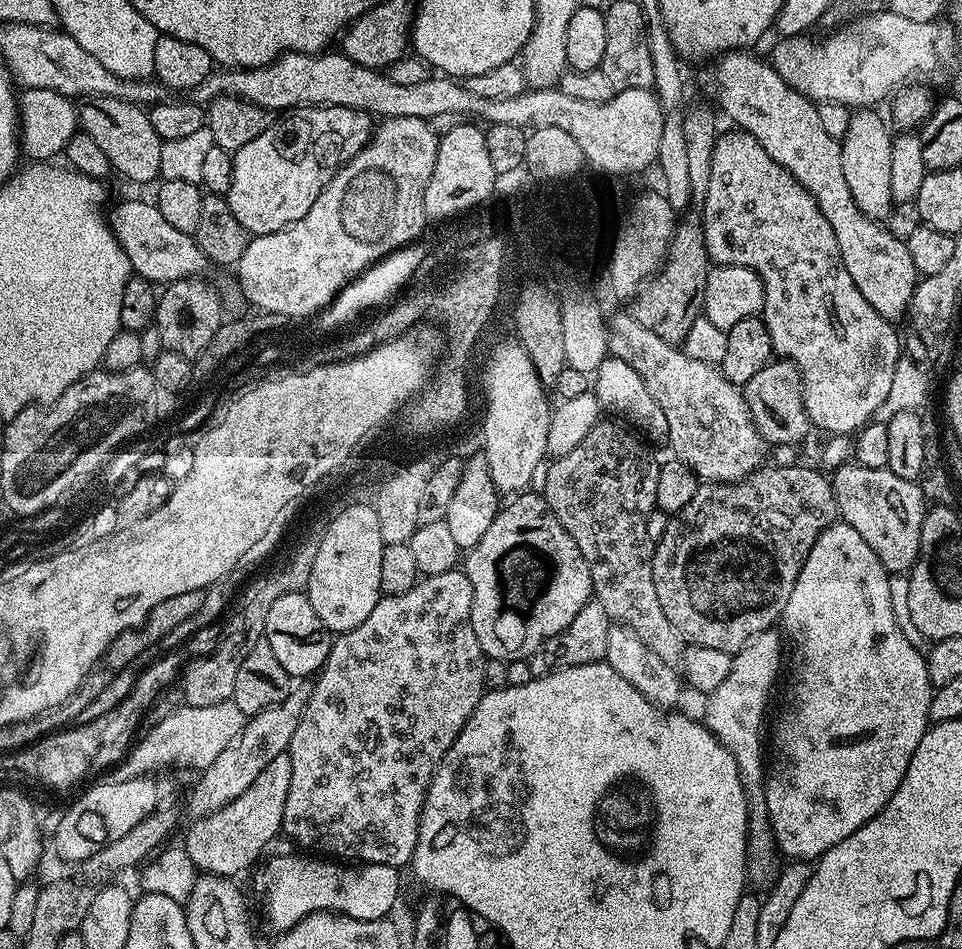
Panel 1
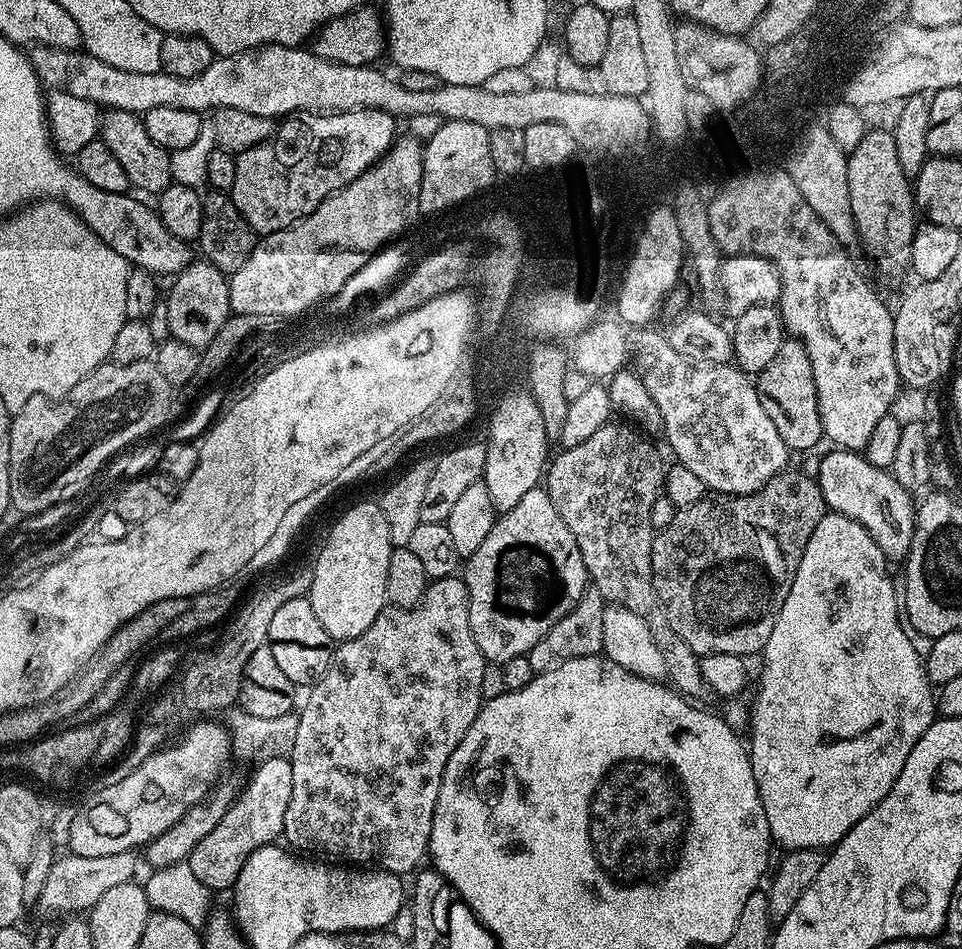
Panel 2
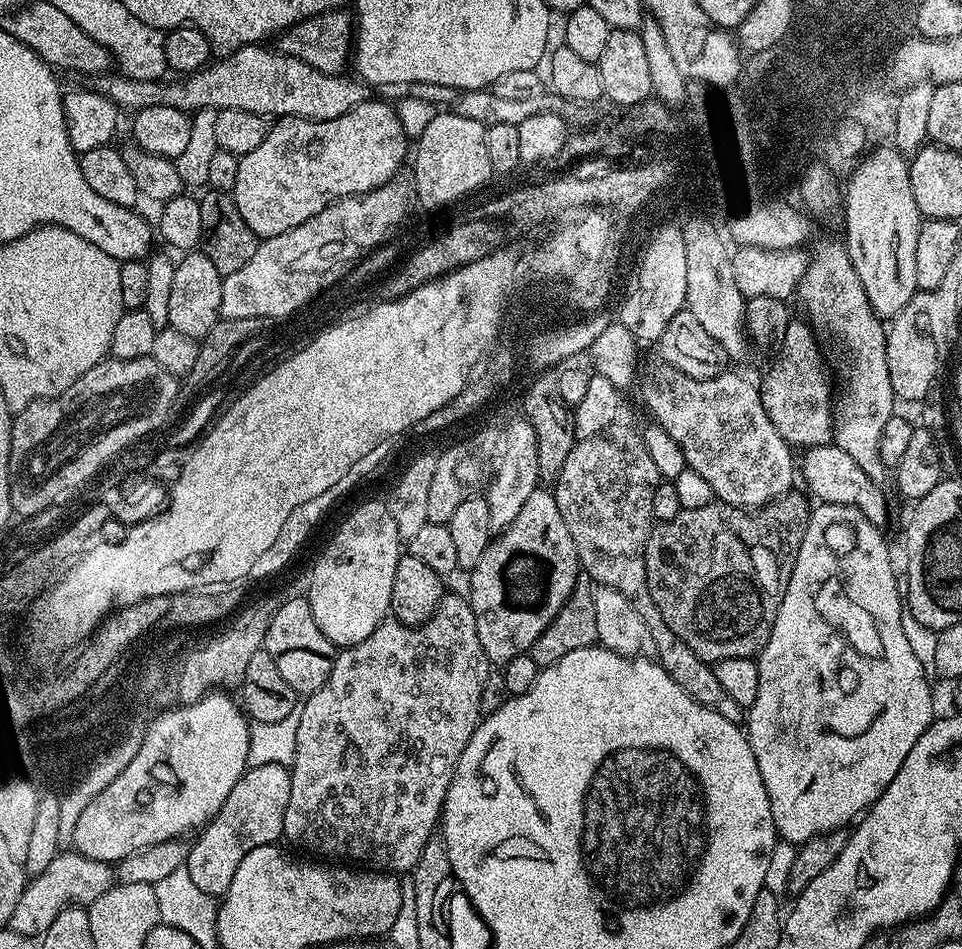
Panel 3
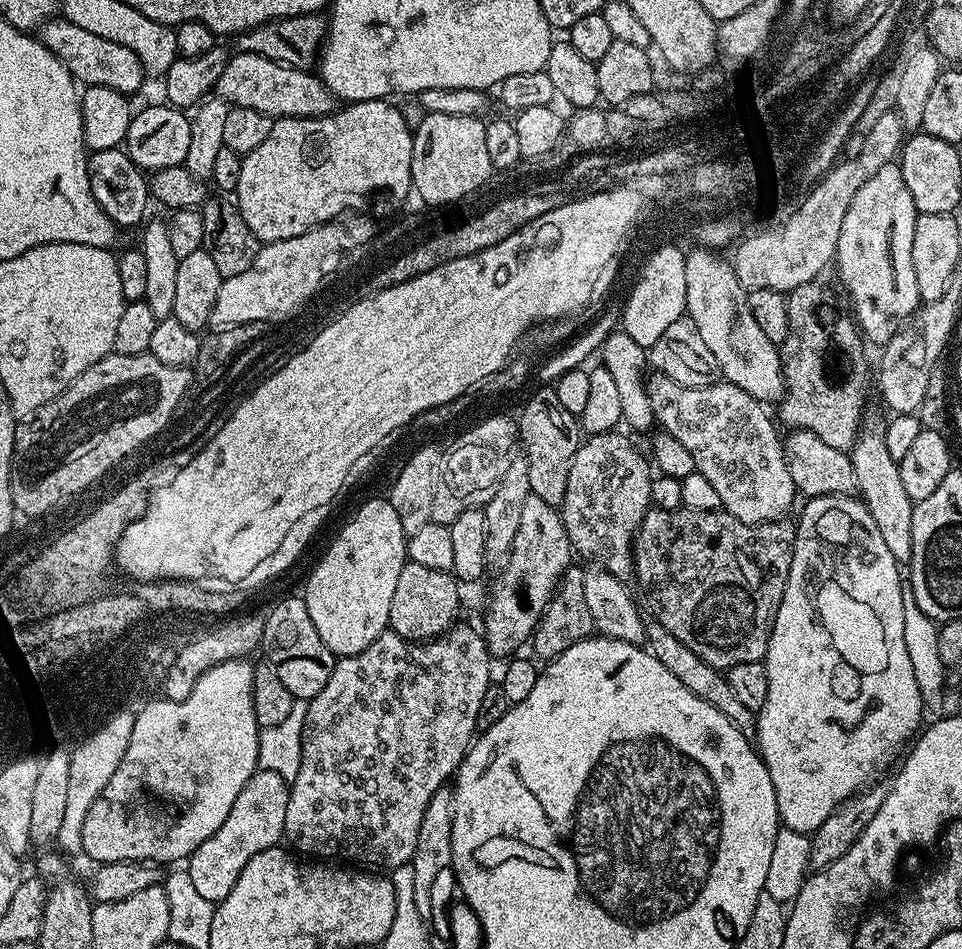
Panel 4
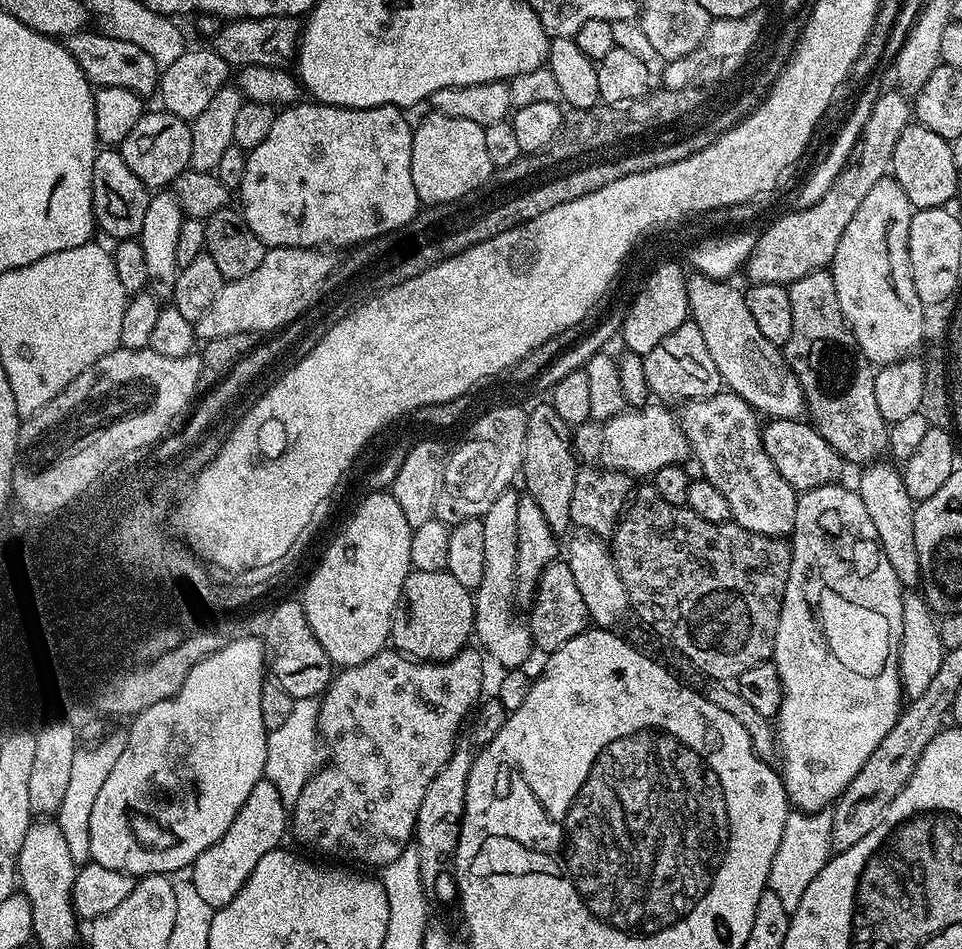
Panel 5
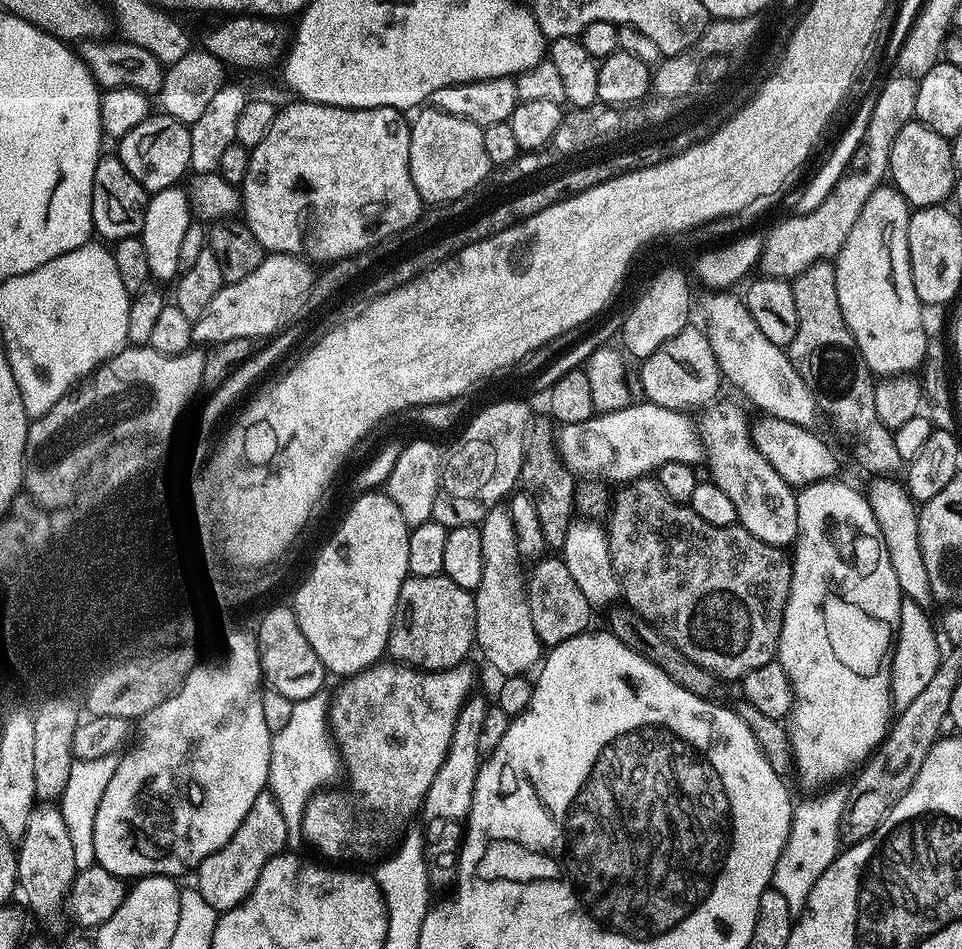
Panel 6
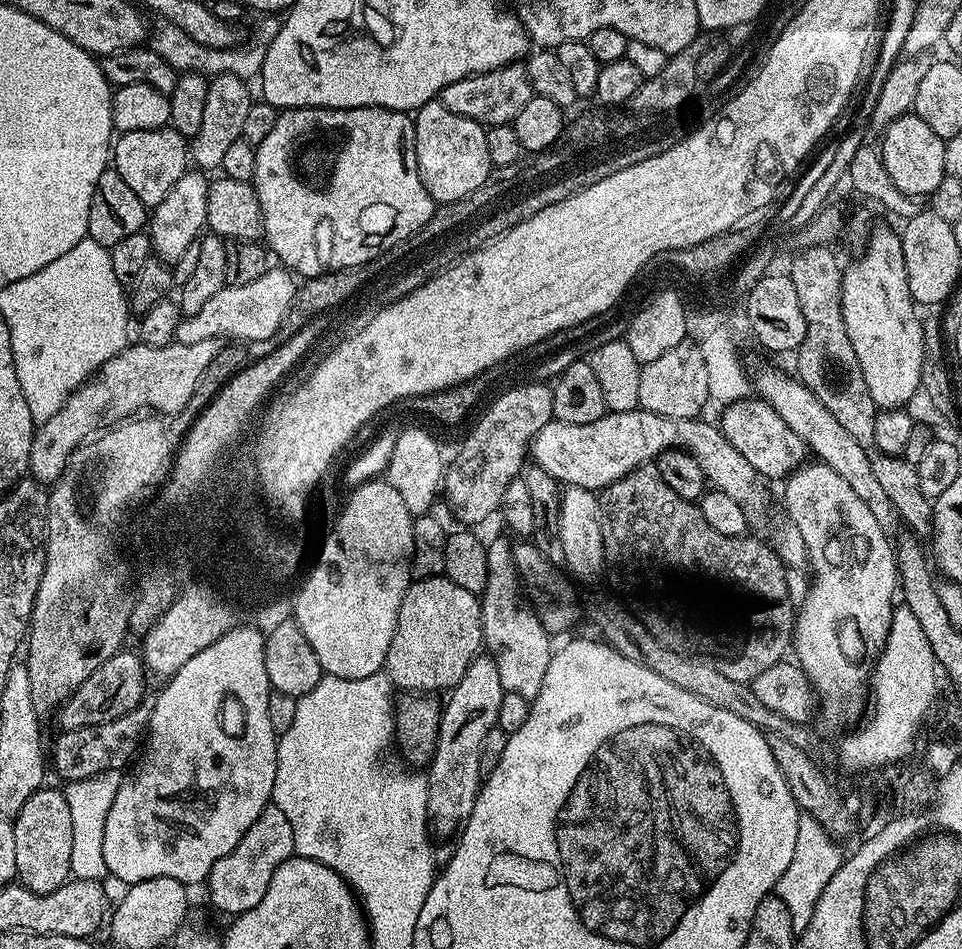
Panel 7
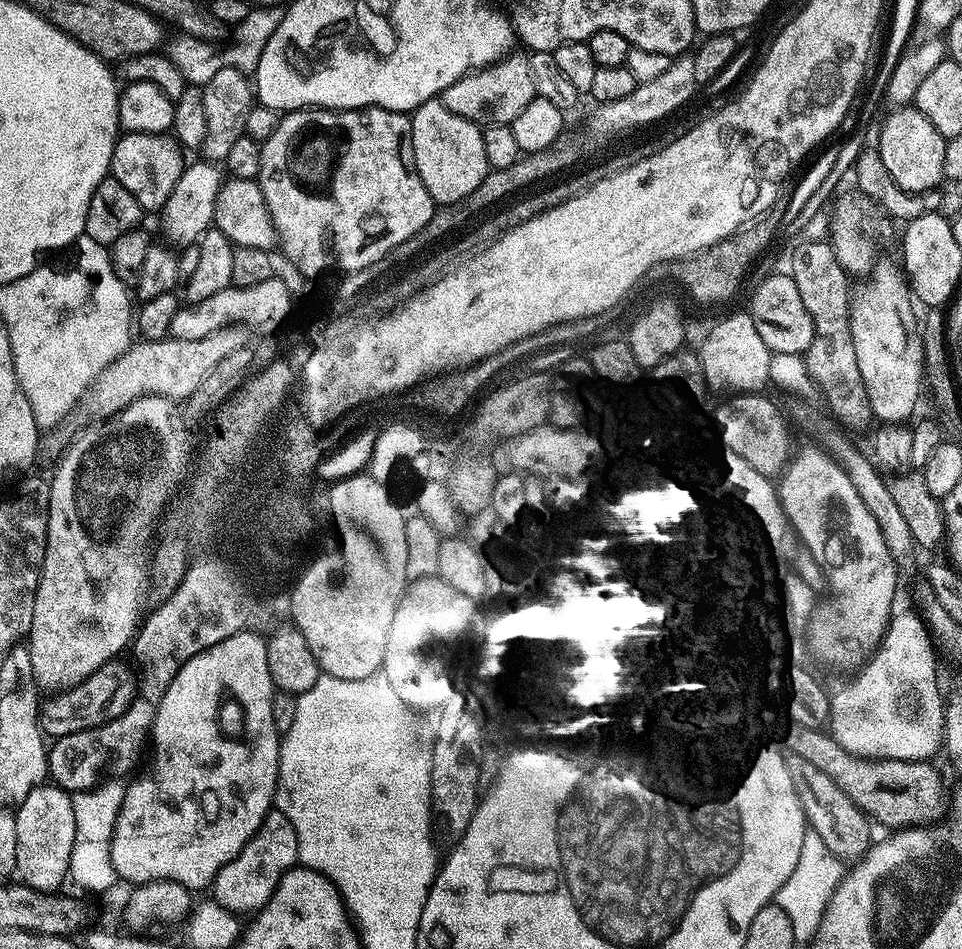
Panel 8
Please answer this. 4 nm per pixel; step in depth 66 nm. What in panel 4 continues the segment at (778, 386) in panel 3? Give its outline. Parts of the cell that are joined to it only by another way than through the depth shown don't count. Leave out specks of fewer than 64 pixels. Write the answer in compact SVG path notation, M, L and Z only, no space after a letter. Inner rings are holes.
M811 280L802 286L798 286L793 292L787 293L786 296L788 302L788 333L783 342L778 345L780 349L780 365L782 366L782 374L784 375L784 394L778 401L778 407L780 407L780 418L778 417L778 420L781 425L783 425L782 423L785 424L785 429L809 432L818 438L822 438L822 442L826 442L826 446L834 446L834 450L848 452L856 440L856 435L860 432L862 417L866 412L866 409L864 409L864 399L868 396L868 382L870 386L870 368L868 372L868 356L864 353L866 344L862 339L862 333L859 327L847 315L845 315L846 317L840 316L839 310L836 309L836 300L832 297L831 290L826 285L820 283L816 280ZM828 363L836 364L836 376L832 376L831 370L828 369Z

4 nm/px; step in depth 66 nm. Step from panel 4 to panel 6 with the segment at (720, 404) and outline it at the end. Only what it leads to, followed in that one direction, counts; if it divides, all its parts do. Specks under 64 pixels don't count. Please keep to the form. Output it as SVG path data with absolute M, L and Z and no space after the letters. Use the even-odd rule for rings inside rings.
M716 416L703 424L701 436L710 480L728 494L736 508L737 523L768 545L783 549L791 547L799 533L795 489L753 446L749 423L740 416Z

